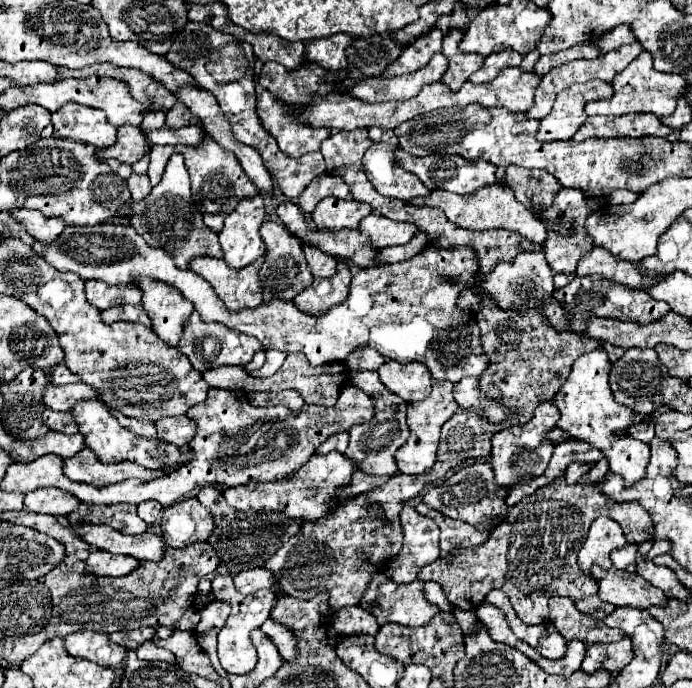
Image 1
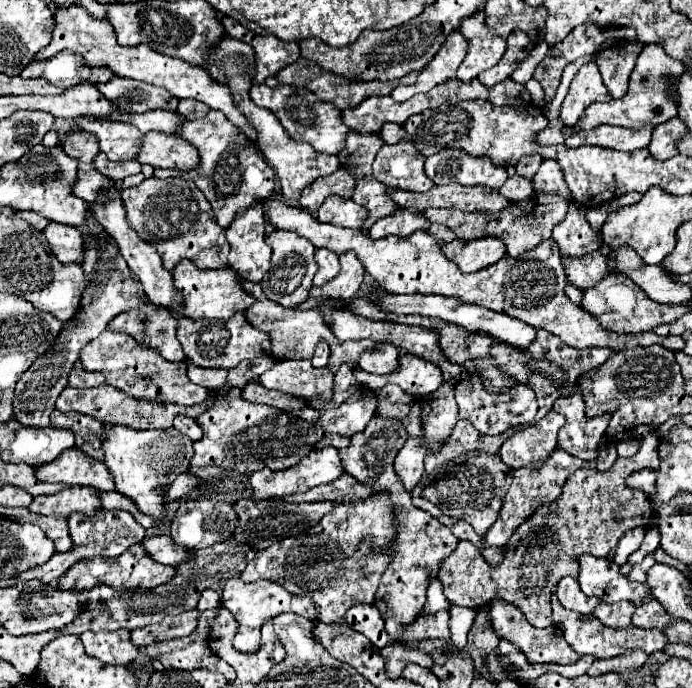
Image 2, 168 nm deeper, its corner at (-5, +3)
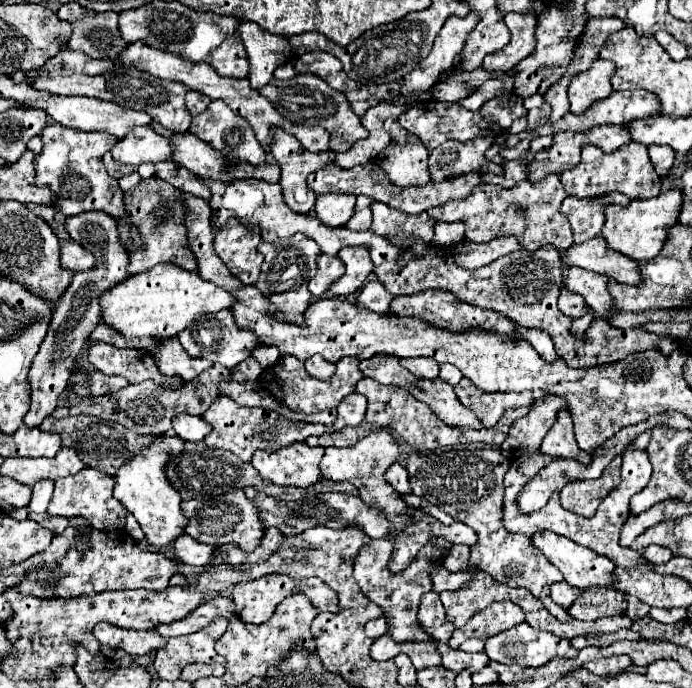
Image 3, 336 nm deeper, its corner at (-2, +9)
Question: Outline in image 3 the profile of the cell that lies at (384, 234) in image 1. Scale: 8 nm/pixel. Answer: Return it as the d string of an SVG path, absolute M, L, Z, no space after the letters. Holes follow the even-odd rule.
M377 201L371 205L371 211L373 211L373 223L371 223L373 233L395 237L395 241L403 241L403 245L415 239L431 243L435 219L427 211L417 215L407 215Z

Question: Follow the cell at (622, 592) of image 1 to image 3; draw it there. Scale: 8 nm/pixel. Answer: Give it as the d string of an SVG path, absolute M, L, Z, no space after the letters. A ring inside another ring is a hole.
M551 531L535 533L531 539L533 539L533 545L563 573L563 577L565 577L565 581L569 585L579 587L579 589L593 589L593 587L615 589L617 587L617 577L613 573L615 565L611 563L611 559L607 559L603 555L597 555L595 551L591 551L587 547L581 547L575 541L571 541L571 539L563 537L563 535L555 535Z

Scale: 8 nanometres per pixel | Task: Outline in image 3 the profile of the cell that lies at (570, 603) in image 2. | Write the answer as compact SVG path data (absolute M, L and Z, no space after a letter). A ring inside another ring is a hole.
M559 581L559 583L553 583L551 585L551 597L563 609L569 609L579 595L581 595L581 589L575 589L575 587L567 585L565 581Z

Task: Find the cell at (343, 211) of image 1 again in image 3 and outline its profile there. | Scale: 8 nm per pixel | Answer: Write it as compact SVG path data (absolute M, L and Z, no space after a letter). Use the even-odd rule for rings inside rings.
M341 193L319 195L315 201L315 213L321 223L341 227L355 213L355 195L341 195Z

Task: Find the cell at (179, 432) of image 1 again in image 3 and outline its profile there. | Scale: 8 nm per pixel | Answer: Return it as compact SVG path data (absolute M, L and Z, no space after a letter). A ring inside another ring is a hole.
M179 413L177 417L173 417L173 429L185 441L201 441L211 431L211 427L201 417L187 413Z

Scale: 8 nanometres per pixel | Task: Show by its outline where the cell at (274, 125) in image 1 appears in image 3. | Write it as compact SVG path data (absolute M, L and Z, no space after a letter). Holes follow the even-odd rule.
M295 75L287 81L273 79L263 89L259 89L259 93L263 97L267 97L275 107L279 107L281 115L287 117L293 125L305 125L305 127L319 125L319 127L323 127L331 135L329 143L331 143L333 153L347 151L353 147L355 141L367 137L367 129L361 125L359 117L351 111L345 95L341 91L335 91L333 87L329 87L327 83L323 83L315 75Z

